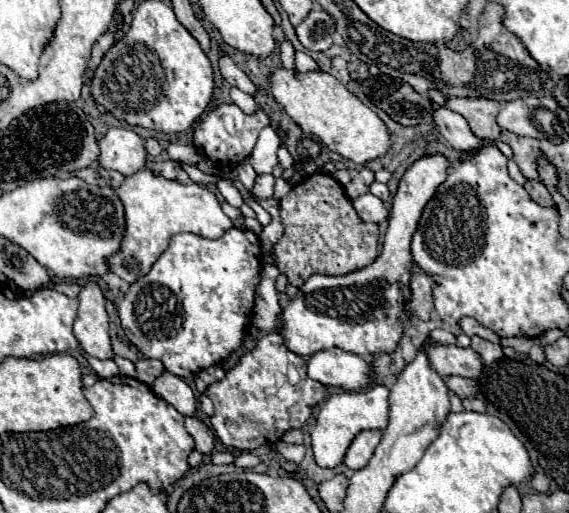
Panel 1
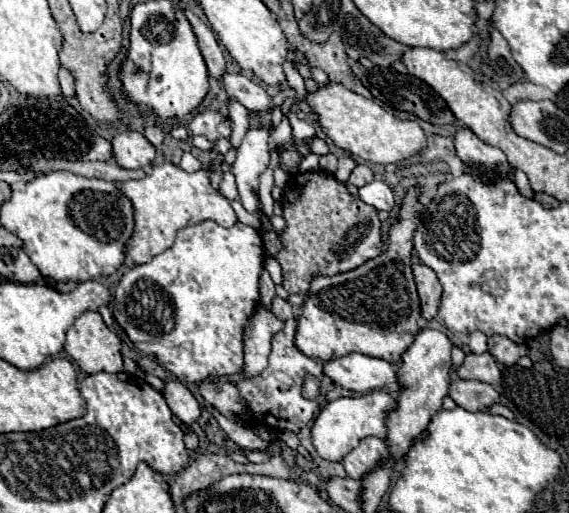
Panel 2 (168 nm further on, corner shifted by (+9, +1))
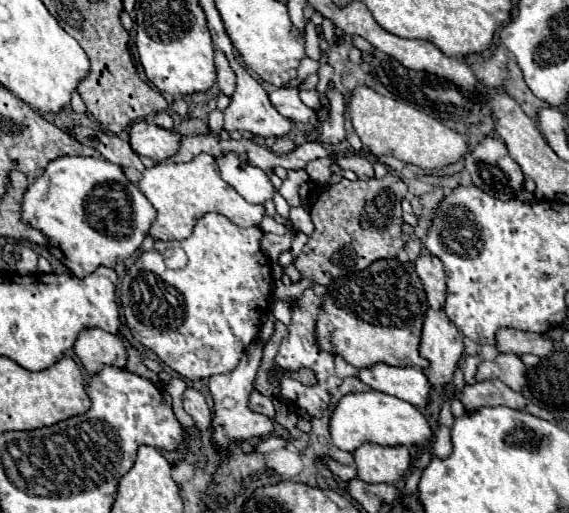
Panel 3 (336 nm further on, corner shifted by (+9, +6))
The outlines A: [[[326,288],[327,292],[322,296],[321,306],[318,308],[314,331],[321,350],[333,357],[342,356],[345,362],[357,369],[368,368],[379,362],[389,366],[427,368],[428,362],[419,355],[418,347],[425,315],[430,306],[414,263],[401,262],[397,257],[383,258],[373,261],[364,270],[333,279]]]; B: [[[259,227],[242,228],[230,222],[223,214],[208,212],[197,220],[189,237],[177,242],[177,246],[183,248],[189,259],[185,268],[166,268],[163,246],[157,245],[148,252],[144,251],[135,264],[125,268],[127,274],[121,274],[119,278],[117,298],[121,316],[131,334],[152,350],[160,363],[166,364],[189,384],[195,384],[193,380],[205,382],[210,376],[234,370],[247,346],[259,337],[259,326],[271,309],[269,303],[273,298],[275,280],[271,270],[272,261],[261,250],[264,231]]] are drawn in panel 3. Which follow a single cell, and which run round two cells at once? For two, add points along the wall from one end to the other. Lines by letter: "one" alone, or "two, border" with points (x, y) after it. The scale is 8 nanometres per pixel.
A: one
B: one

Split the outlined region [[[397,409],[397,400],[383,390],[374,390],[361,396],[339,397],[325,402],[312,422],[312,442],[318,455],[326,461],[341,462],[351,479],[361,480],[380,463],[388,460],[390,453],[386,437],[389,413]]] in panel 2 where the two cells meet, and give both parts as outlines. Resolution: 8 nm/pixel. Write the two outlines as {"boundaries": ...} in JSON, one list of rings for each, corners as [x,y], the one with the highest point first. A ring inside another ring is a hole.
{"boundaries":[[[[383,390],[370,391],[357,397],[339,397],[335,401],[323,403],[312,422],[311,435],[315,450],[326,461],[340,462],[365,437],[373,436],[386,440],[388,415],[395,409],[397,400]]],[[[365,437],[359,445],[340,461],[351,479],[361,480],[369,472],[384,463],[390,456],[386,440],[377,437]]]]}

